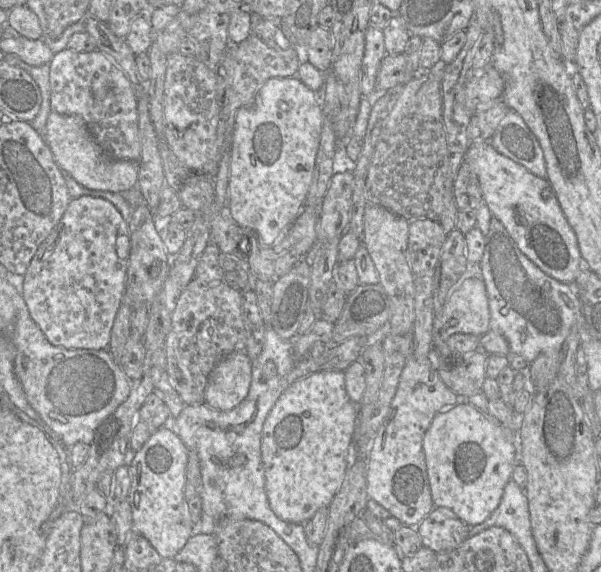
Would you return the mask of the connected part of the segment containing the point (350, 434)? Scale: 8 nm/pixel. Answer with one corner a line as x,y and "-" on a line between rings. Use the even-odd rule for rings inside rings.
325,370
315,372
304,379
290,384
288,388
283,391
266,417
261,436
261,456
265,476
265,489
269,505
277,517
289,523
305,524
319,509
329,507
343,483
348,468
347,456
349,454
349,447
354,440
357,414
358,405
351,401
345,389
344,371

